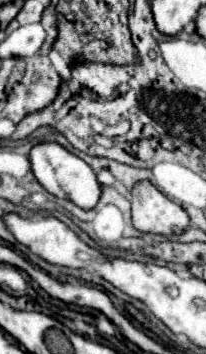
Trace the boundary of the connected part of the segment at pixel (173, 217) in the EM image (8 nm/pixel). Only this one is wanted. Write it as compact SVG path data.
M141 180L131 190L133 226L139 232L151 234L179 234L189 226L187 212L163 196L149 180Z

